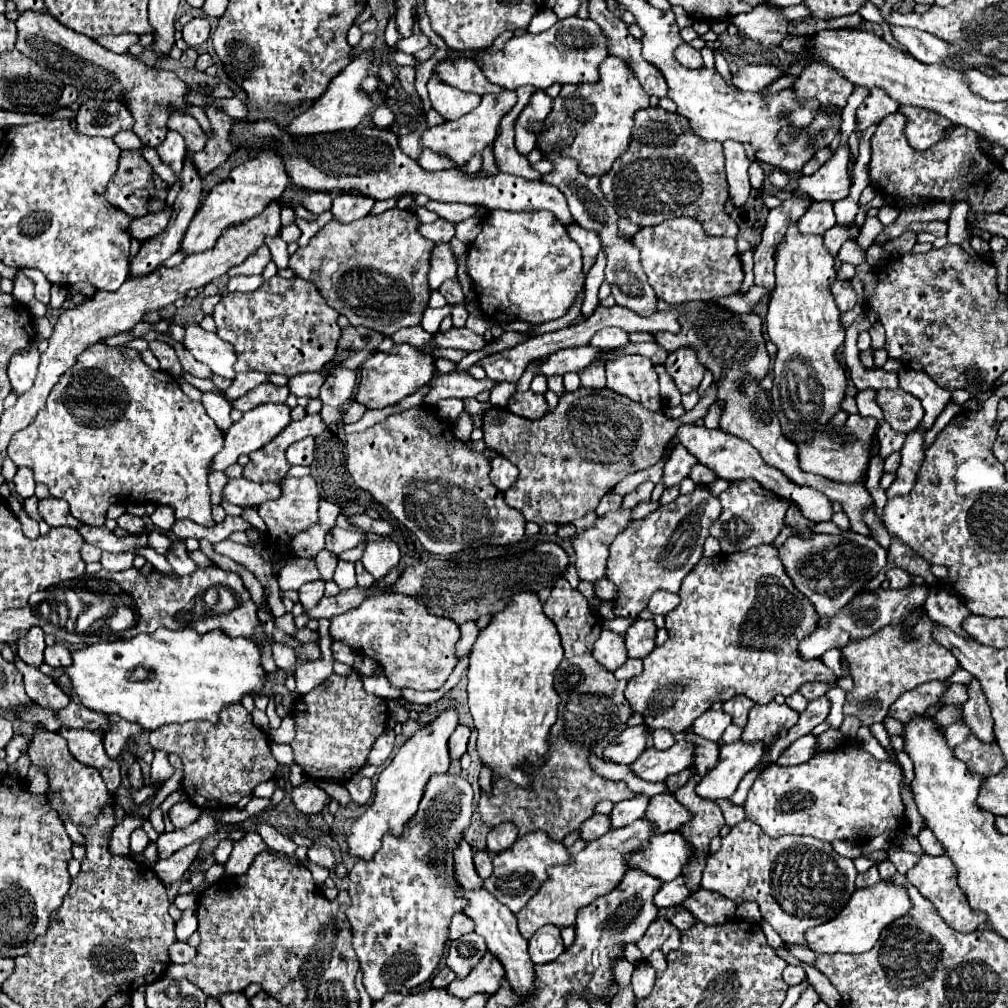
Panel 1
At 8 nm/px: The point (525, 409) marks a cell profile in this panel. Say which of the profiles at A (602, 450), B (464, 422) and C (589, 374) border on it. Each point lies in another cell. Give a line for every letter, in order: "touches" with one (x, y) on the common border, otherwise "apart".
A: touches (523, 417)
B: apart
C: apart

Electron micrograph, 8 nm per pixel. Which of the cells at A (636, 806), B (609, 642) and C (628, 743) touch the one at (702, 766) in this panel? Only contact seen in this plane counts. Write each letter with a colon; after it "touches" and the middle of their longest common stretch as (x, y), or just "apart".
A: apart
B: apart
C: apart

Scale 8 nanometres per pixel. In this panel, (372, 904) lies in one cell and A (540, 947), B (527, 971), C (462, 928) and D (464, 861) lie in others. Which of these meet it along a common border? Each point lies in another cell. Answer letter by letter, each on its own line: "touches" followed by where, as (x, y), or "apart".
A: apart
B: touches (459, 896)
C: touches (449, 924)
D: touches (452, 860)

